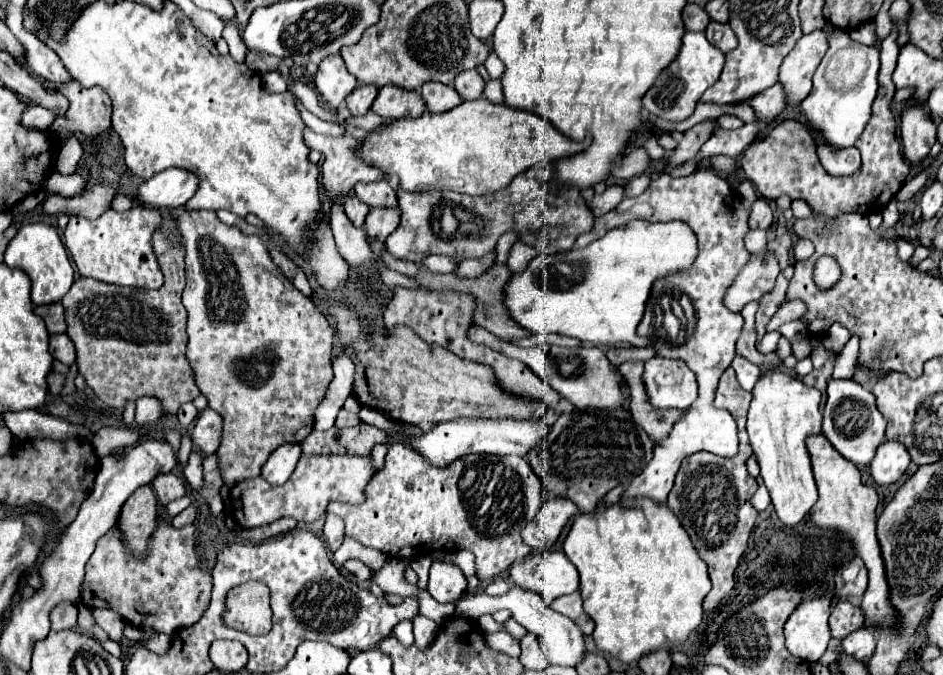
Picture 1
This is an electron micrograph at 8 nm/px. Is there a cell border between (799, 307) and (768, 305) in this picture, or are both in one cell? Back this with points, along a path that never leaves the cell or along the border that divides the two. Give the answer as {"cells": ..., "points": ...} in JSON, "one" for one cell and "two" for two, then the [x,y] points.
{"cells":"two","points":[[765,333],[765,328],[767,327],[767,324],[770,322],[770,319],[779,311],[779,306],[782,305]]}

